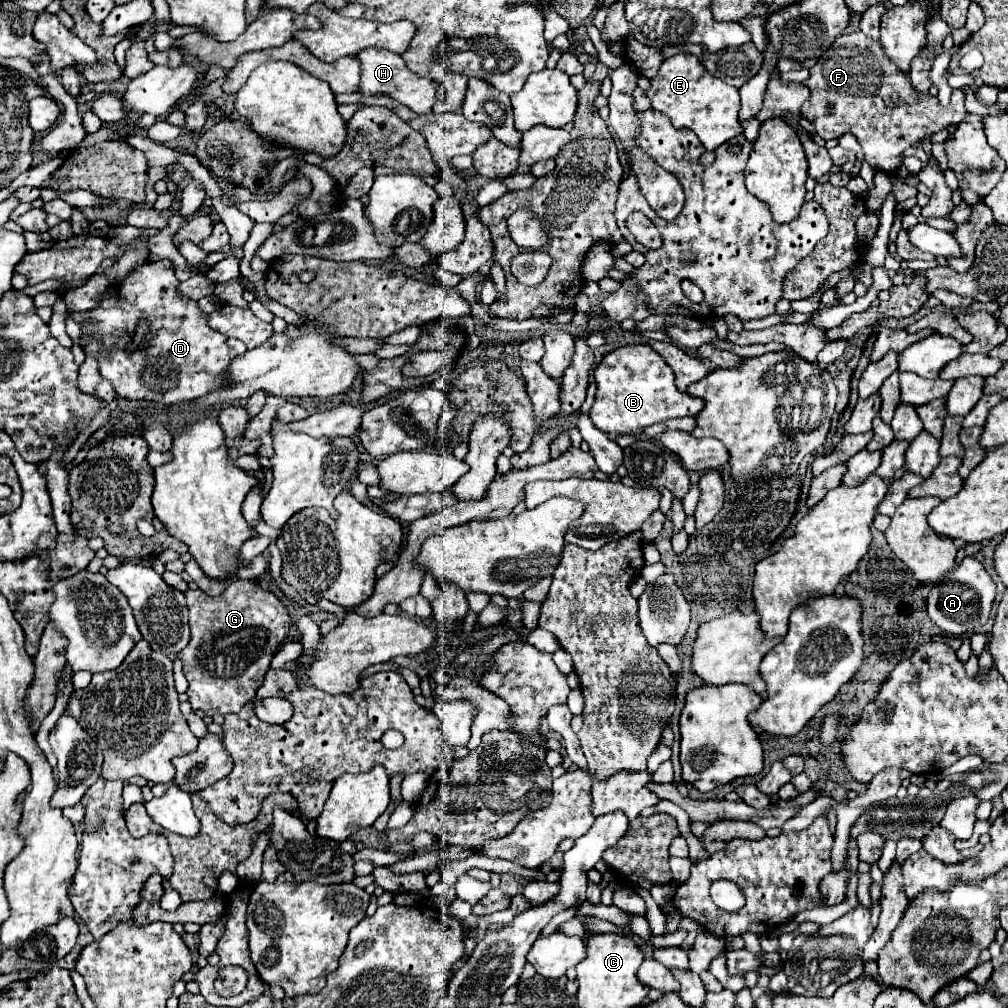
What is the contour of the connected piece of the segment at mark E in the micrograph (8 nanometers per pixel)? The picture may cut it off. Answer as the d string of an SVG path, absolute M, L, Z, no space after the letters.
M682 52L672 58L666 58L660 66L658 76L650 80L648 98L652 100L654 110L660 110L670 116L674 128L692 130L706 150L714 150L716 146L732 140L744 130L738 120L738 90L734 86L728 86L720 78L714 78L692 54Z

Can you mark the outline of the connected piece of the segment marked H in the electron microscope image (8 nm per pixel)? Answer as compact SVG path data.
M366 48L356 58L362 64L362 84L360 84L362 94L388 94L388 96L396 98L400 104L408 106L416 114L430 114L434 110L434 106L438 104L440 92L438 92L434 80L412 72L400 54L380 50L380 48Z

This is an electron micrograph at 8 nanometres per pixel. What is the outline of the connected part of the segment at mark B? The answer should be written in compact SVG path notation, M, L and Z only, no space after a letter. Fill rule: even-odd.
M628 344L628 346L620 346L616 350L608 352L602 358L602 362L596 366L594 380L596 380L598 390L596 390L596 400L590 408L590 418L596 424L596 428L600 428L606 434L616 434L616 436L632 434L638 428L646 428L646 426L652 426L656 422L668 420L668 418L692 416L704 408L702 398L692 398L690 394L684 394L676 388L672 368L668 368L664 358L658 352L654 352L652 348L648 348L646 344Z

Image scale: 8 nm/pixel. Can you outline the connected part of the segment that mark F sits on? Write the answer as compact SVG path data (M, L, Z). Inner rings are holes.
M860 30L836 38L832 48L810 68L810 78L804 84L812 94L800 112L816 126L816 132L824 140L838 138L844 132L854 134L864 148L866 162L886 174L902 166L902 152L908 146L930 140L936 132L960 122L968 114L962 90L952 92L946 108L940 106L938 96L914 92L906 74L886 56L880 42L864 36Z

